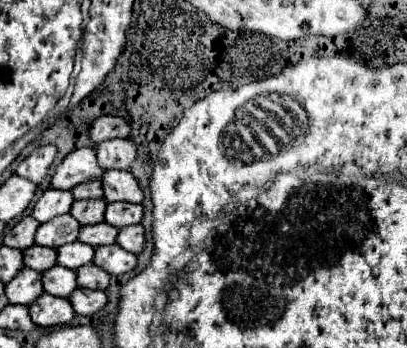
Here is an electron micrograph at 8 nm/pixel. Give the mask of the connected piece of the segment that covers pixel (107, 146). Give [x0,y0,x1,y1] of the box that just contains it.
[96,139,136,169]

